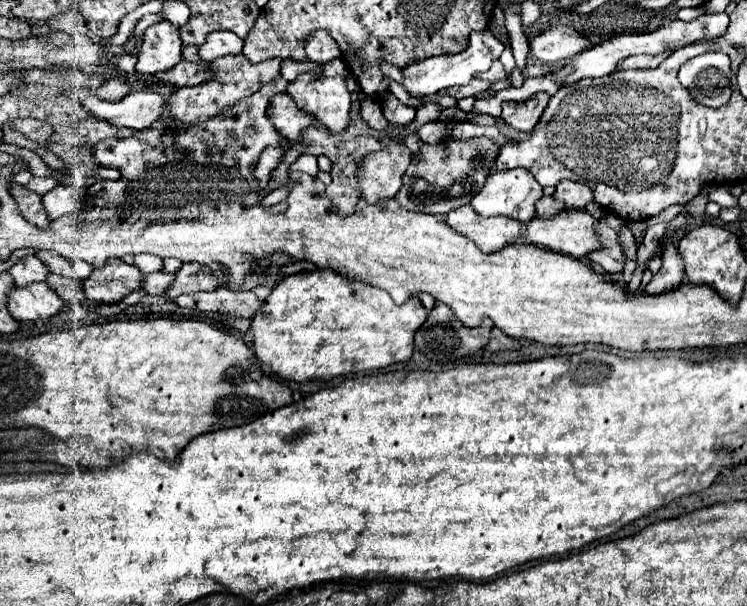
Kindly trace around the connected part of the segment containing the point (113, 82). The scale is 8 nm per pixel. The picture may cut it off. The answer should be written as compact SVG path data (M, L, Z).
M110 79L106 85L102 85L98 91L92 91L96 97L100 99L108 99L108 101L118 101L124 95L128 95L128 85L122 79Z

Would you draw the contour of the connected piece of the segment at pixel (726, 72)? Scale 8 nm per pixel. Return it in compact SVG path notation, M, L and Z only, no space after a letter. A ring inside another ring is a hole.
M704 53L686 61L678 79L702 105L722 107L730 101L730 59L724 53Z

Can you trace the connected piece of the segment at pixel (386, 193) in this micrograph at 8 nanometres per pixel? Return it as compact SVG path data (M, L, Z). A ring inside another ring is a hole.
M390 143L386 149L366 155L356 171L360 183L360 197L372 205L394 197L402 187L400 175L406 171L410 161L412 153L400 143ZM396 173L400 175L396 177Z

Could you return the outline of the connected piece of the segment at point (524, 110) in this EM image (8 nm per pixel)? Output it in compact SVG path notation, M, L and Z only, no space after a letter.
M536 93L534 97L530 97L528 101L522 101L522 103L516 103L516 101L504 101L502 103L502 119L518 129L518 131L532 131L534 125L538 123L544 107L548 105L548 99L550 95L548 93Z

